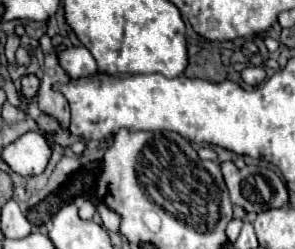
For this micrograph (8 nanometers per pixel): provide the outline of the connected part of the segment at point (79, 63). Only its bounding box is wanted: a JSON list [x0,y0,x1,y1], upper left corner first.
[59,46,97,78]

